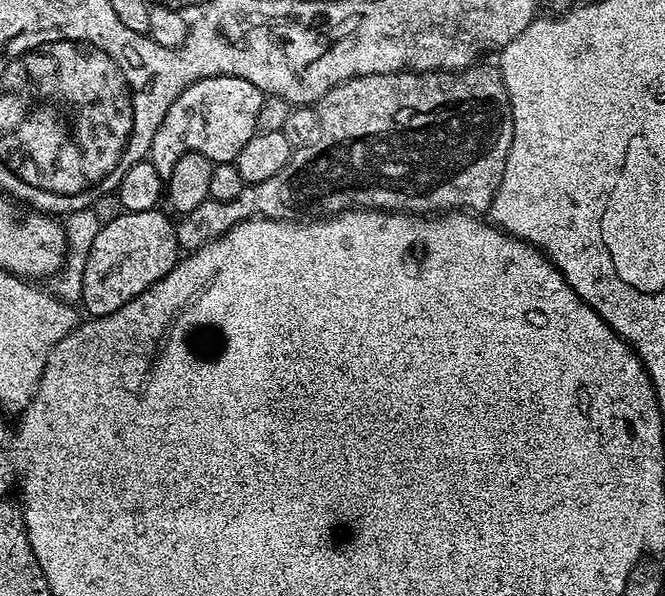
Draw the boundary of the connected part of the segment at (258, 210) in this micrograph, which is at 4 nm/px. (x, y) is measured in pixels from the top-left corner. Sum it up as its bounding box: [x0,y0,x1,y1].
[175,66,512,253]

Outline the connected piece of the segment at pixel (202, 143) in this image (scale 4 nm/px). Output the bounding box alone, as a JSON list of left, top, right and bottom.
[146,76,264,182]

